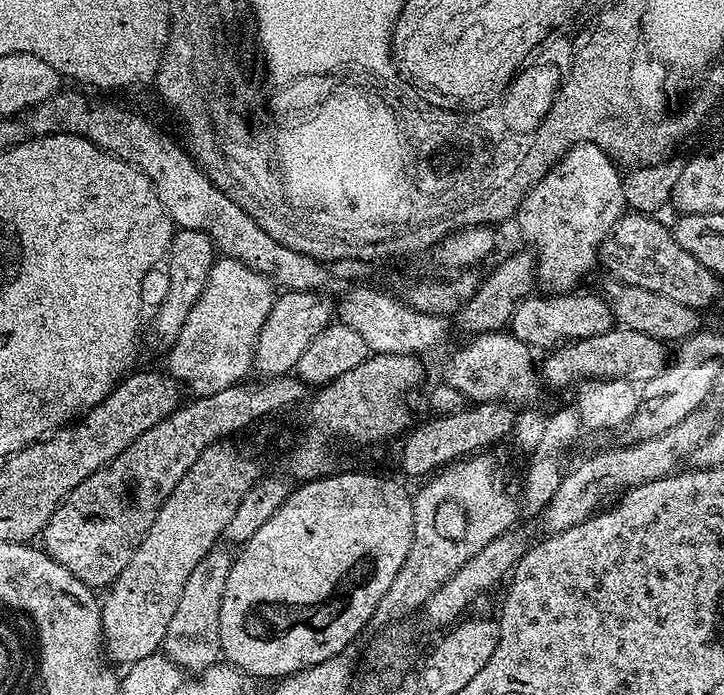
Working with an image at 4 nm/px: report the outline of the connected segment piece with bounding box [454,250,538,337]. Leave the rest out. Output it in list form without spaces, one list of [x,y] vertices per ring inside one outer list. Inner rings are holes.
[[[523,250],[524,252],[516,252],[513,256],[505,258],[501,264],[496,264],[492,268],[492,273],[488,277],[484,276],[479,281],[479,284],[474,289],[472,297],[455,312],[454,321],[462,331],[468,332],[469,337],[481,336],[483,332],[498,332],[509,327],[512,315],[515,314],[516,306],[522,303],[528,297],[533,295],[537,287],[536,279],[536,257],[531,251]]]

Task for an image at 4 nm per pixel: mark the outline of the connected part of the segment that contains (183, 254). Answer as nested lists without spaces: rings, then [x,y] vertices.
[[[179,229],[172,237],[172,246],[168,250],[168,292],[169,296],[160,304],[156,317],[152,320],[152,329],[148,332],[148,344],[152,348],[167,350],[178,338],[178,330],[182,330],[182,322],[186,322],[186,314],[194,310],[194,302],[202,294],[206,282],[210,278],[212,264],[218,259],[218,253],[212,239],[202,230]]]

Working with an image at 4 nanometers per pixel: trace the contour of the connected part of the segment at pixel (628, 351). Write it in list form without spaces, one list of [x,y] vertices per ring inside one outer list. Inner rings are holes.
[[[611,327],[608,332],[597,336],[564,342],[555,350],[549,351],[542,368],[542,380],[552,388],[575,386],[581,380],[631,380],[643,382],[654,378],[670,363],[665,341],[655,340],[636,330]]]

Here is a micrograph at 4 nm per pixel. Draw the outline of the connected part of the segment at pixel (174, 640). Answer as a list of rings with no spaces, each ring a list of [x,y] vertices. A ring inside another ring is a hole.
[[[217,546],[194,566],[194,574],[186,578],[186,586],[182,586],[182,598],[178,598],[178,607],[174,610],[174,618],[170,618],[170,626],[166,626],[166,638],[162,645],[164,655],[171,658],[179,668],[193,674],[199,674],[221,659],[220,651],[220,607],[222,594],[226,590],[226,578],[230,578],[230,568],[234,559],[233,553],[227,547]]]

